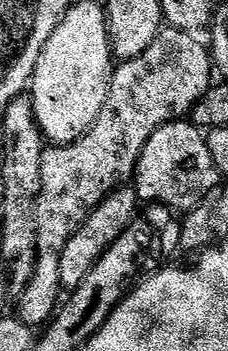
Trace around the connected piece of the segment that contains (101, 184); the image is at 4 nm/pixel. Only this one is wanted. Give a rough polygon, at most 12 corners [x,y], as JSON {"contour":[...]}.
{"contour":[[163,28],[110,74],[102,114],[46,147],[19,321],[60,305],[60,255],[144,143],[209,91],[212,54]]}

